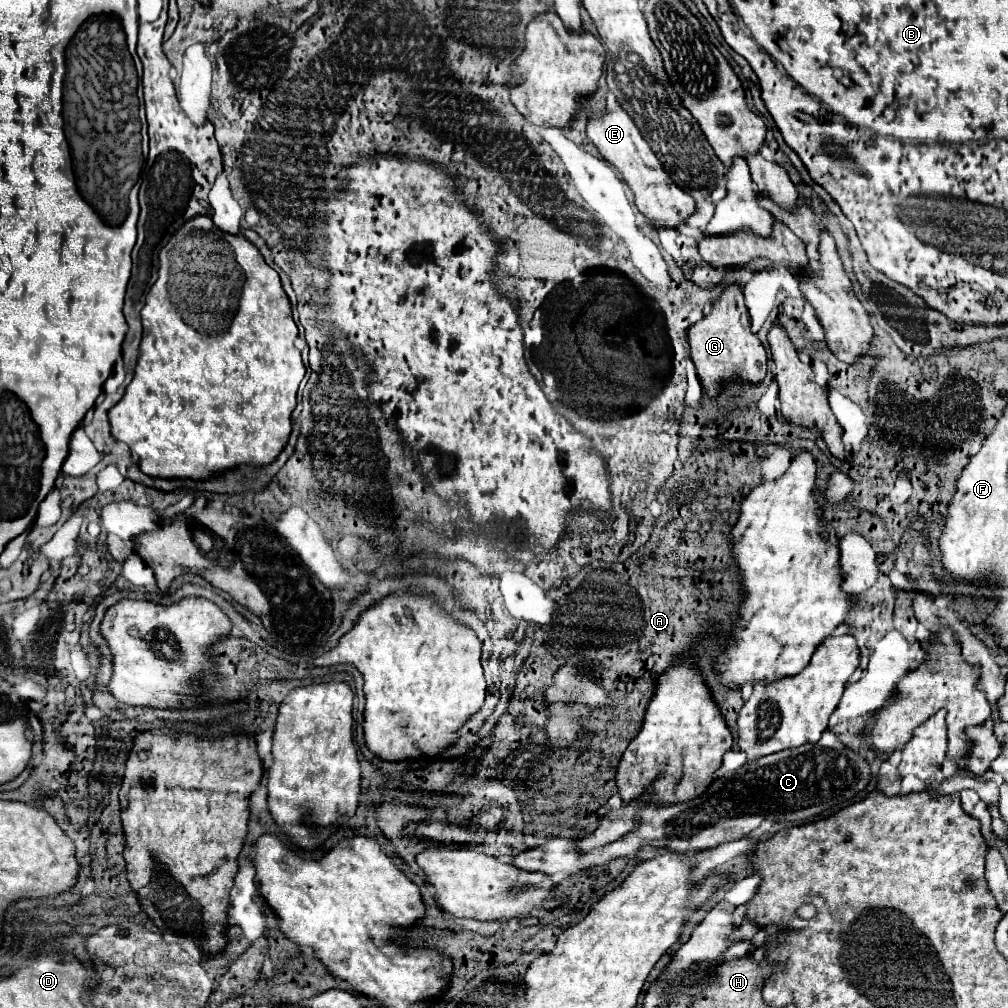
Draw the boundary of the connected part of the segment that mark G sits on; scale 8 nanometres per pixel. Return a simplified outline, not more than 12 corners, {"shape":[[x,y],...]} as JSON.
{"shape":[[738,284],[688,330],[710,396],[736,376],[760,382],[766,350]]}

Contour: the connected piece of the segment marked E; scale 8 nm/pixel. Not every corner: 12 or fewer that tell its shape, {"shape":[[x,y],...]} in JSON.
{"shape":[[624,110],[592,112],[590,142],[638,210],[678,228],[694,198],[664,172]]}

